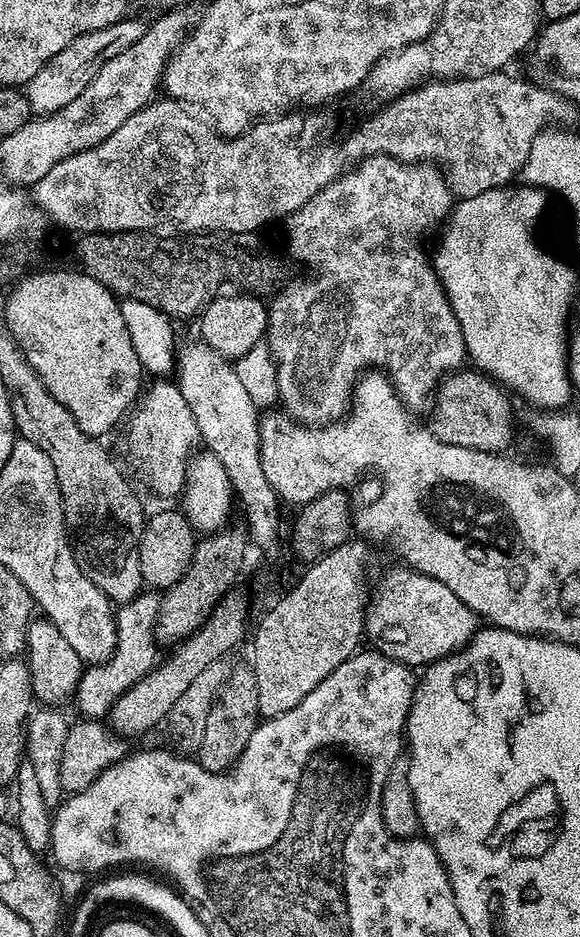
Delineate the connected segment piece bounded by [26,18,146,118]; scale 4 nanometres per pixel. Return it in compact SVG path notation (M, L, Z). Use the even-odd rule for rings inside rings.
M125 18L102 30L82 34L74 38L74 42L66 46L66 50L58 50L58 54L54 54L54 58L50 58L50 62L46 62L46 66L42 66L42 70L38 70L38 74L34 74L34 78L27 82L26 95L31 115L36 118L49 116L69 102L74 102L74 98L78 98L78 94L82 94L82 90L86 90L86 86L94 82L98 70L102 70L107 60L142 38L145 27L145 21Z

